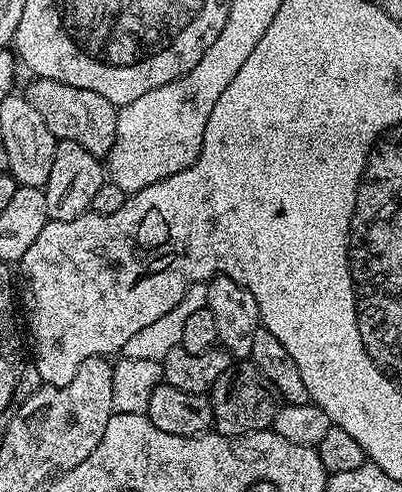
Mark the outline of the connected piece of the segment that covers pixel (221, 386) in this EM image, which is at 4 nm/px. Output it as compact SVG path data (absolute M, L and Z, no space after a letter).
M247 360L226 370L209 392L209 397L213 408L214 433L224 434L226 438L241 438L244 434L272 429L281 405L279 393L273 384L269 384L265 375Z

